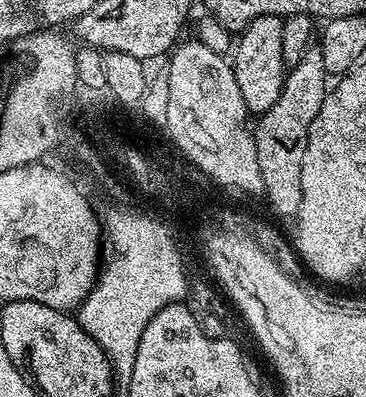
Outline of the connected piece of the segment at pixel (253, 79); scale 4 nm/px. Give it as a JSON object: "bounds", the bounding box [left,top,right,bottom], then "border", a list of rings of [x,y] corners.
{"bounds":[231,16,286,116],"border":[[[258,16],[239,35],[236,60],[231,65],[249,115],[259,116],[267,112],[283,90],[286,75],[286,63],[282,56],[283,27],[284,19],[278,16]]]}

